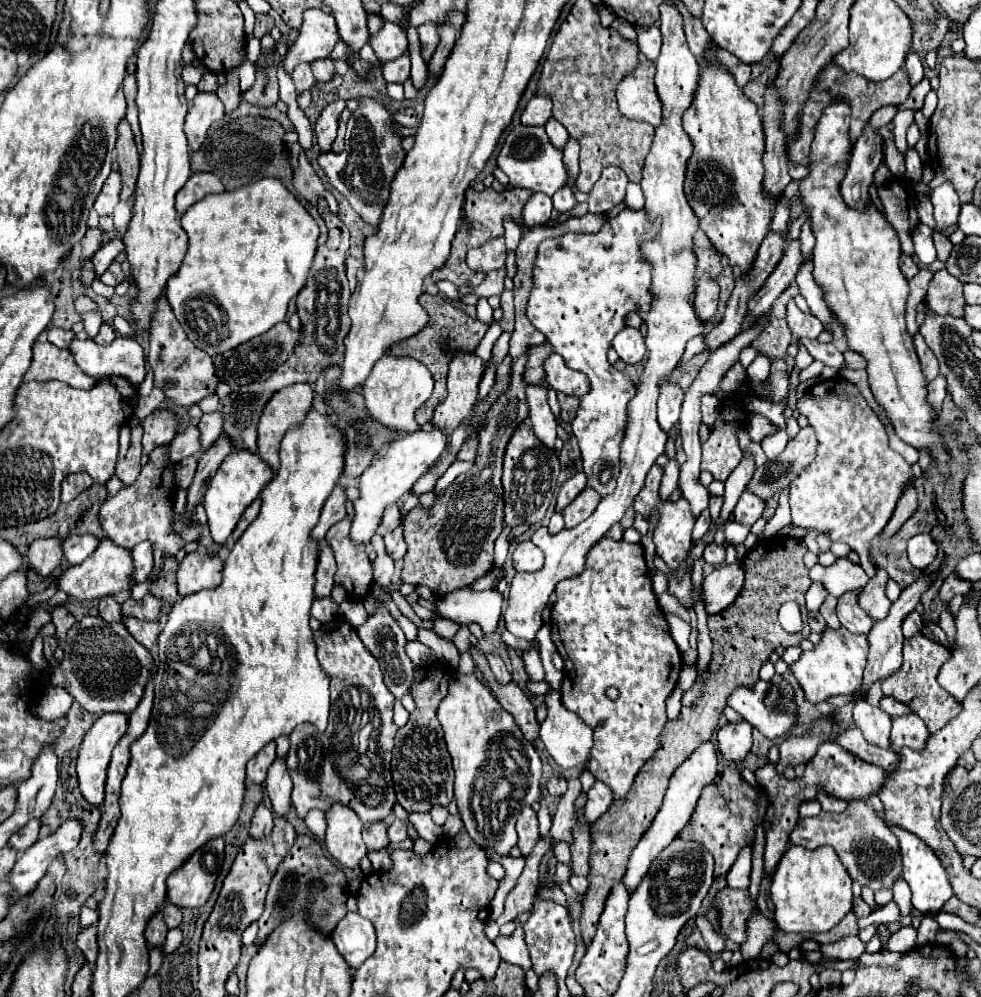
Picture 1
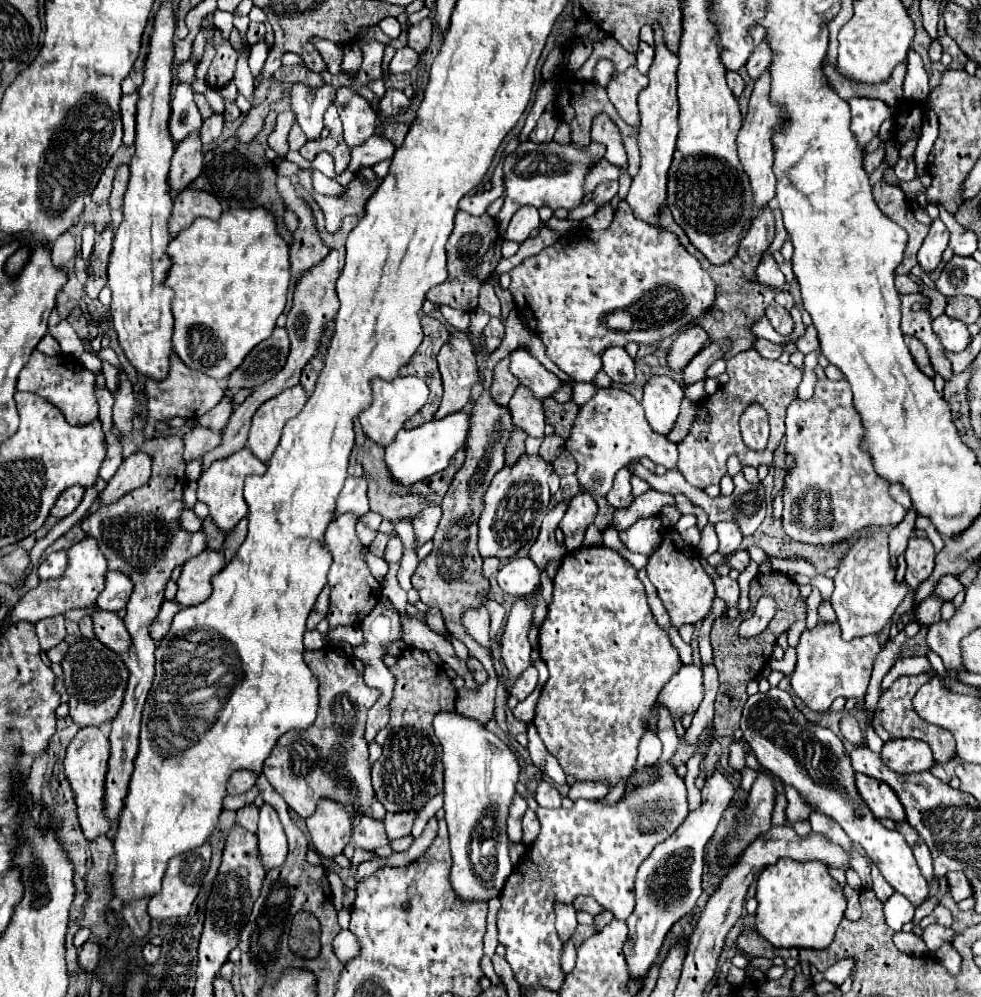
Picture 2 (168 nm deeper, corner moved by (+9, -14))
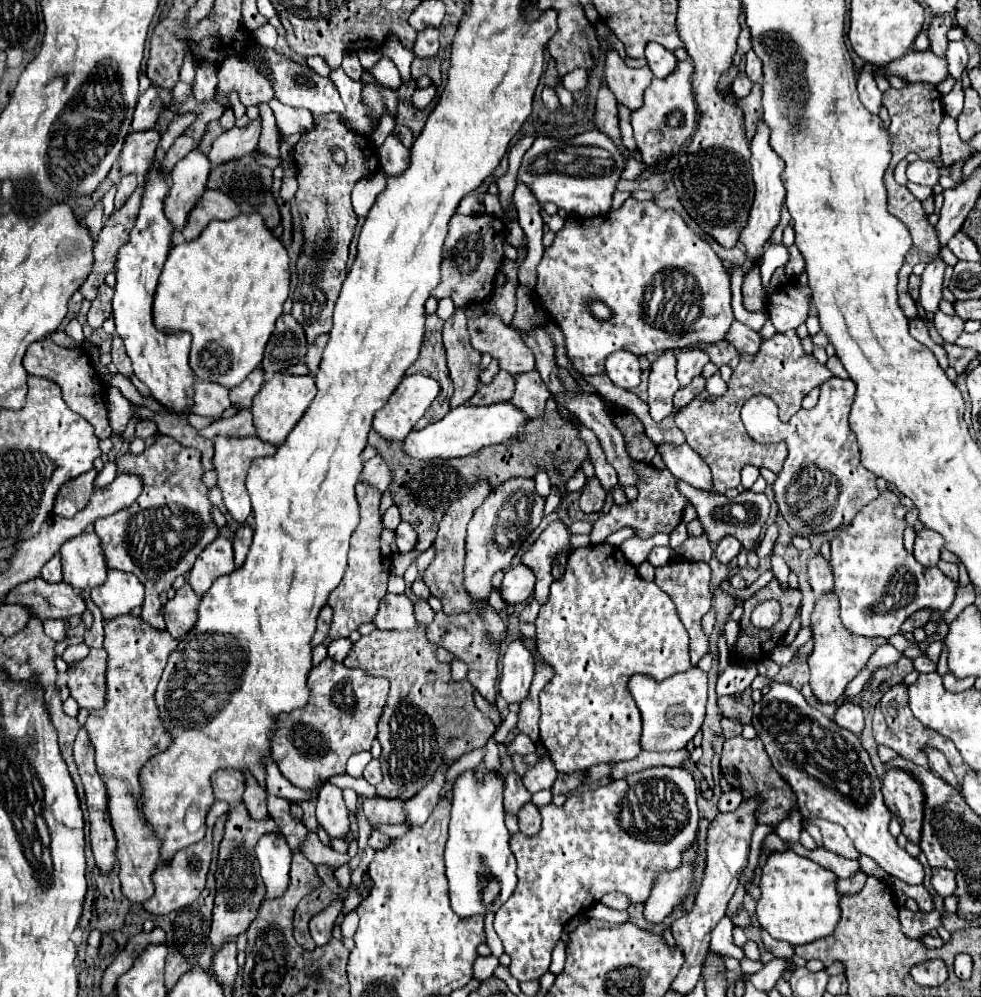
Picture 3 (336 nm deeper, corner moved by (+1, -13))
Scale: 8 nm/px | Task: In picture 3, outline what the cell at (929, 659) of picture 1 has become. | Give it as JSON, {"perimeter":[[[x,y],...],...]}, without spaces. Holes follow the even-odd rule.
{"perimeter":[[[896,683],[896,685],[892,685],[892,687],[884,693],[884,697],[880,699],[880,703],[876,705],[876,713],[874,713],[874,739],[876,739],[876,743],[880,743],[880,745],[892,747],[898,755],[904,755],[904,759],[912,759],[914,763],[920,763],[922,767],[928,765],[926,759],[924,759],[924,753],[922,753],[922,747],[924,747],[924,745],[930,745],[930,747],[940,749],[940,751],[946,755],[950,767],[962,765],[962,755],[960,755],[960,751],[956,749],[956,745],[954,745],[950,739],[946,739],[944,735],[938,735],[936,731],[924,727],[924,725],[912,715],[910,707],[908,707],[908,685],[906,685],[906,683]]]}

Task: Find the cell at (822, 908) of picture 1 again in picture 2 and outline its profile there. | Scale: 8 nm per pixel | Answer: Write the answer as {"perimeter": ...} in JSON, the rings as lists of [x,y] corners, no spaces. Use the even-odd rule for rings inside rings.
{"perimeter":[[[780,858],[776,864],[764,868],[756,882],[756,932],[766,938],[776,948],[826,948],[834,932],[844,918],[846,900],[842,894],[842,886],[830,878],[826,866],[822,862],[796,862],[792,858]]]}

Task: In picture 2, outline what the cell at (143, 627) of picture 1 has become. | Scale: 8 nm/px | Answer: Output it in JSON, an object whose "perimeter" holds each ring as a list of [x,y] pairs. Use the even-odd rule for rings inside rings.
{"perimeter":[[[100,608],[92,610],[92,622],[94,622],[94,634],[98,634],[98,640],[112,648],[114,652],[122,654],[130,646],[130,636],[126,632],[126,626],[122,618],[118,618],[116,612],[106,612]]]}

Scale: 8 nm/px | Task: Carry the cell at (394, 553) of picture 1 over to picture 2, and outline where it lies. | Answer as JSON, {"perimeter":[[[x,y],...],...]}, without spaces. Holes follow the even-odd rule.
{"perimeter":[[[394,536],[390,538],[388,546],[386,546],[386,554],[384,554],[384,560],[386,562],[398,562],[400,556],[404,552],[404,544],[400,544],[400,536]]]}

